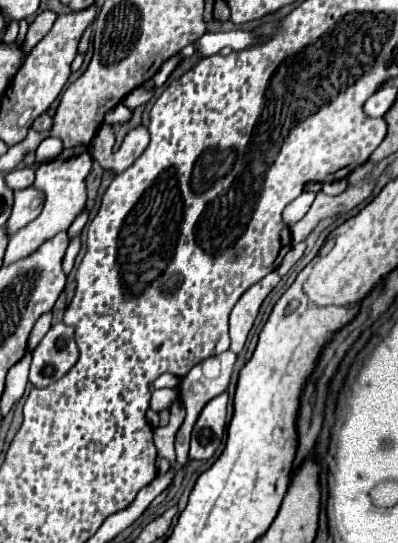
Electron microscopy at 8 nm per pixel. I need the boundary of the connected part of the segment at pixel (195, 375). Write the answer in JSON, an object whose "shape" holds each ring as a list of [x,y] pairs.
{"shape":[[[225,351],[218,355],[221,365],[221,371],[216,378],[208,378],[203,374],[202,362],[195,365],[181,381],[179,387],[179,399],[187,411],[183,425],[177,431],[175,437],[175,451],[177,451],[177,469],[187,461],[189,455],[189,437],[191,437],[191,429],[201,413],[201,409],[217,395],[221,395],[231,379],[231,371],[233,371],[233,363],[235,363],[235,353],[233,351]]]}

